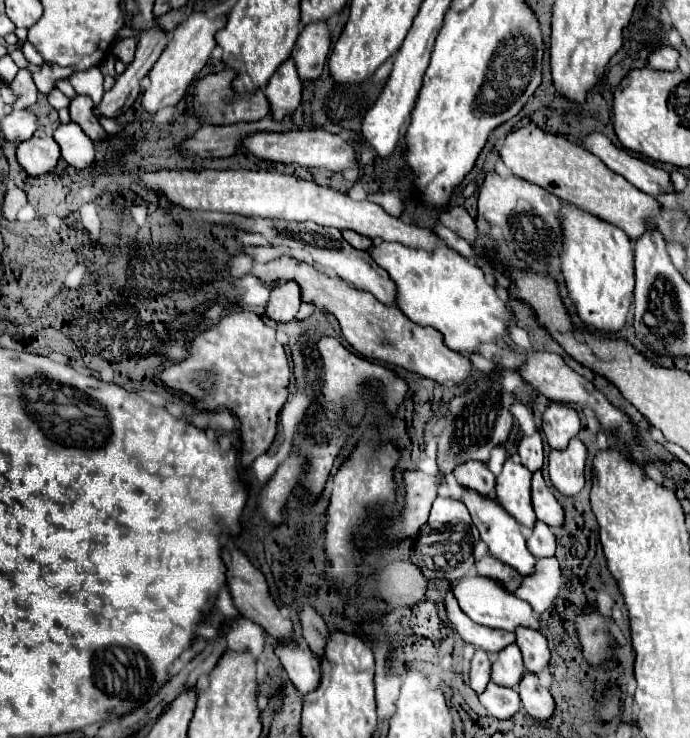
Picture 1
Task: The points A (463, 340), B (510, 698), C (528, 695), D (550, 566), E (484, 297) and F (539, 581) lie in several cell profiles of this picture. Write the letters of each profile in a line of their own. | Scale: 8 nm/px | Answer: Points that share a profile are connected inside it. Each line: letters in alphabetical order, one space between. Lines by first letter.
A E
B
C
D F

